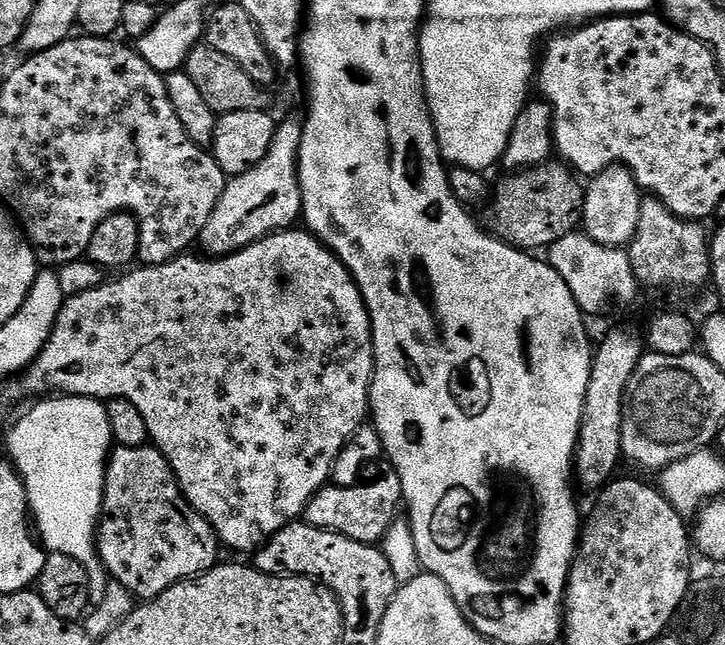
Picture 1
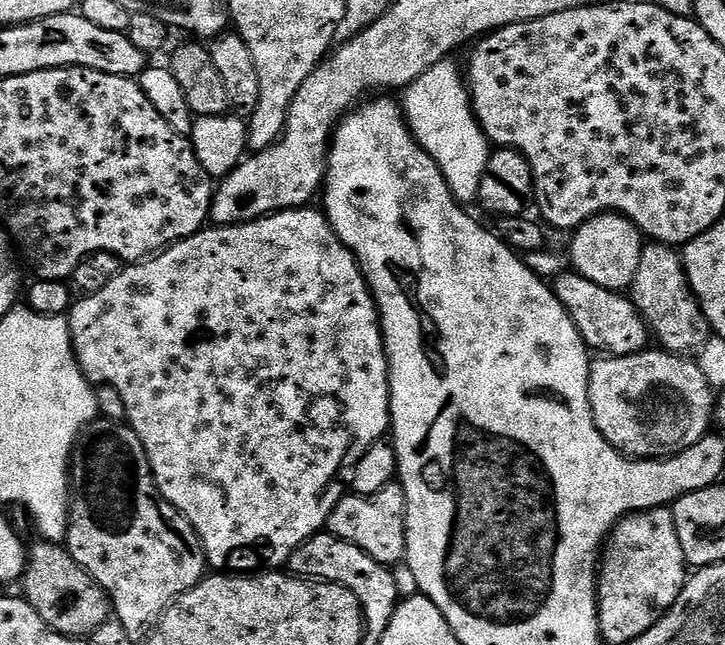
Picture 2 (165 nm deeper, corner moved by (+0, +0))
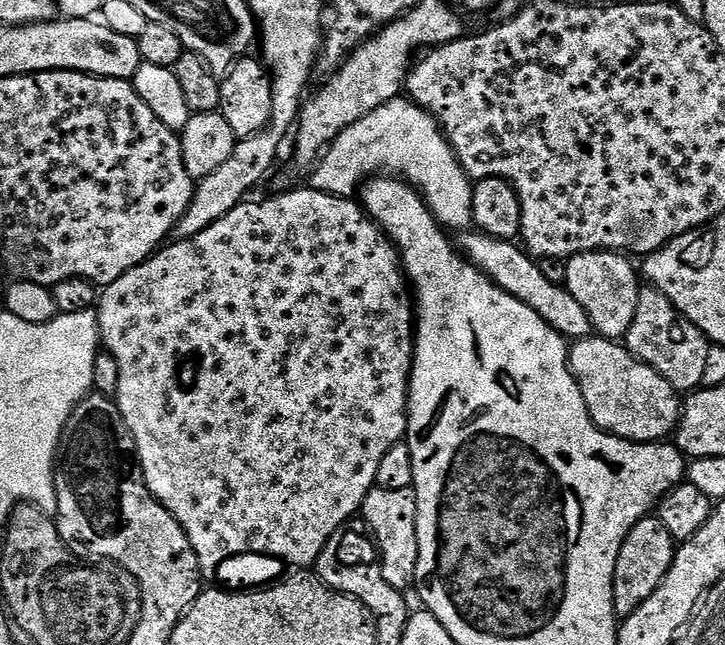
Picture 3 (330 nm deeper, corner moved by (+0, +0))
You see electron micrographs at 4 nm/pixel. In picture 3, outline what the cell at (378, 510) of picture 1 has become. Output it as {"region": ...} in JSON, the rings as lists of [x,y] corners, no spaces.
{"region":[[[373,488],[366,494],[362,517],[368,523],[370,533],[379,555],[382,557],[382,567],[386,582],[399,592],[409,591],[417,583],[418,574],[418,498],[415,488],[406,490],[382,490]]]}

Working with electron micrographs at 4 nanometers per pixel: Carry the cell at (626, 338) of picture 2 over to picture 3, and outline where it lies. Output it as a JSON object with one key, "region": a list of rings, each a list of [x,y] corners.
{"region":[[[479,230],[459,233],[458,247],[475,268],[482,270],[494,283],[518,302],[526,302],[534,314],[538,314],[548,325],[569,341],[583,340],[593,335],[592,322],[586,310],[578,306],[574,294],[570,294],[563,284],[550,282],[540,269],[539,263],[519,243],[510,240],[496,240]]]}

